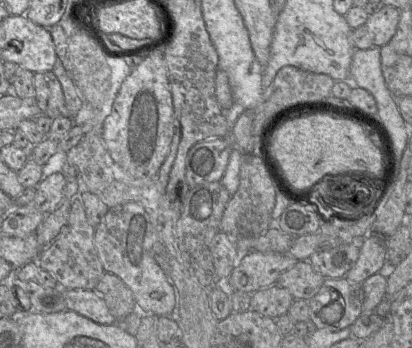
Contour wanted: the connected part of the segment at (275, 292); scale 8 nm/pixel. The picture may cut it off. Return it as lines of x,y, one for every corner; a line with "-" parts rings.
275,284
251,295
251,309
263,316
276,319
288,314
294,300
287,290

